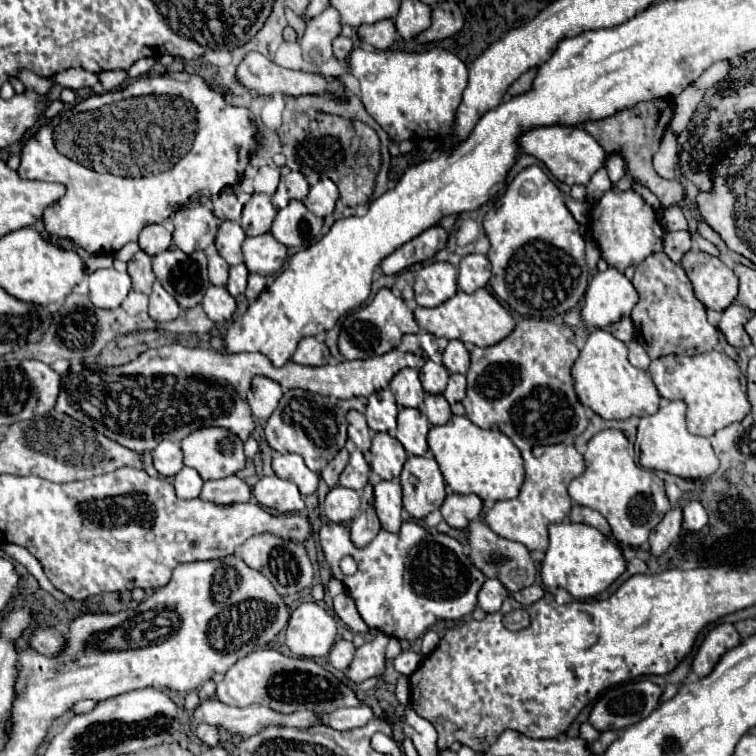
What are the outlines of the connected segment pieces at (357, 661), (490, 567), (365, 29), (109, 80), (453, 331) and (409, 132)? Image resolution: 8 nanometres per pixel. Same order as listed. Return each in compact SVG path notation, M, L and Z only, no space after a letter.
M376 633L376 637L372 641L362 645L360 649L356 649L354 661L346 671L346 675L354 683L362 683L364 679L370 679L370 677L376 677L376 675L384 673L388 639L390 637L384 635L384 633Z
M474 519L468 525L468 557L474 563L474 567L478 567L484 573L484 577L498 577L510 593L516 593L534 583L536 569L530 551L522 543L498 537L482 519Z
M384 19L372 25L360 25L358 27L358 37L362 43L372 45L374 49L388 49L394 39L396 39L396 27L394 21Z
M102 71L100 73L100 81L102 81L102 85L104 85L106 91L118 89L126 81L126 77L128 77L126 71Z
M486 289L474 291L470 295L464 293L464 291L458 291L452 299L448 299L446 303L438 305L434 309L416 307L414 309L414 317L416 317L420 327L424 327L428 333L432 333L436 337L458 339L458 341L464 341L464 343L470 343L470 345L476 345L476 347L496 345L506 335L510 335L514 325L516 325L514 317Z
M356 47L350 53L348 71L360 81L362 103L392 141L428 137L442 141L454 123L456 107L468 83L466 65L446 49L422 53L366 51Z

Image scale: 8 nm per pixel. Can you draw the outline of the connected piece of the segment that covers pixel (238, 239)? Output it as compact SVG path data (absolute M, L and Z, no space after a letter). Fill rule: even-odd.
M222 221L220 229L218 229L218 235L216 235L216 249L218 253L230 263L230 265L238 265L242 263L242 251L240 251L240 245L242 241L246 239L240 223L236 221Z

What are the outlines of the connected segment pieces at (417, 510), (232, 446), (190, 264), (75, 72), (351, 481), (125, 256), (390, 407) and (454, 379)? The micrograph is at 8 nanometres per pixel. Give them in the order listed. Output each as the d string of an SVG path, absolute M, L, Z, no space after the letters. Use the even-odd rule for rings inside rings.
M410 455L400 475L404 491L404 509L414 519L424 519L430 511L438 509L446 497L444 477L434 457Z
M204 427L182 439L184 465L196 469L204 481L236 475L244 469L242 441L220 427Z
M170 247L164 253L152 257L152 271L160 285L178 301L182 309L198 305L208 289L206 253L194 251L186 255L178 247Z
M66 69L66 71L60 71L54 81L62 87L68 87L68 89L82 89L82 87L88 87L92 89L96 83L98 83L98 75L96 73L90 73L90 71L84 71L84 69Z
M356 449L356 451L350 453L350 461L348 461L346 469L340 473L338 483L342 487L362 491L368 485L368 479L370 479L370 465L366 463L362 451Z
M130 242L126 244L124 247L122 247L122 249L116 252L115 258L123 262L128 262L139 250L140 248L137 242Z
M390 389L376 391L368 397L368 405L366 405L364 415L366 415L368 427L372 431L394 433L397 427L398 407L396 407L396 399L390 393Z
M450 375L448 387L444 391L444 397L448 403L462 401L466 397L466 377L464 375Z

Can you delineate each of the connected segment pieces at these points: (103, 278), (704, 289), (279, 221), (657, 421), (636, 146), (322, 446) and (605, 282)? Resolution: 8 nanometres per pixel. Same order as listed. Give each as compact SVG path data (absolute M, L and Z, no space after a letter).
M98 269L90 275L90 299L100 309L116 309L130 291L130 275L116 269Z
M688 251L682 257L682 267L694 285L694 295L706 309L724 311L734 301L738 279L718 257L702 251Z
M296 201L278 211L270 233L286 247L304 249L322 237L320 229L322 219L312 215L312 211L308 211L302 201Z
M666 401L658 413L642 417L638 425L640 465L652 471L666 471L684 479L706 479L718 469L718 457L712 451L708 437L688 433L688 407L684 401Z
M650 99L650 101L636 103L630 109L622 109L618 113L614 113L612 117L582 123L584 131L588 131L602 145L602 149L606 151L608 157L616 153L620 143L622 143L622 147L626 147L626 145L630 147L630 165L626 169L626 175L620 179L620 183L616 187L626 191L626 189L630 189L634 185L634 181L638 181L640 185L650 189L660 199L662 207L670 207L672 203L680 203L684 199L682 185L676 179L674 181L662 179L652 167L652 157L660 147L660 139L666 133L666 127L668 127L668 123L672 119L672 113L674 113L674 101L672 99Z
M288 389L284 391L276 411L268 419L266 427L266 441L274 451L288 451L298 453L304 463L312 471L320 471L326 467L328 461L334 459L334 455L344 447L346 443L346 425L338 427L338 407L334 401L322 395L312 395L310 391L300 389Z
M614 267L596 273L586 289L584 305L580 309L584 327L608 327L622 317L628 317L638 303L634 285Z

